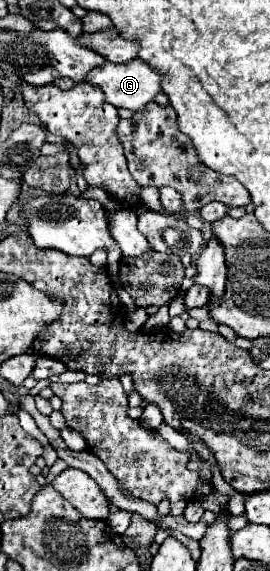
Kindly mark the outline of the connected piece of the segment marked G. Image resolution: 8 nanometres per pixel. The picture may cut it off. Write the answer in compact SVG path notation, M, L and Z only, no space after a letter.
M134 58L126 64L114 64L114 62L102 62L100 66L96 66L96 70L90 70L88 72L88 78L86 82L90 86L96 86L104 92L108 104L116 106L116 108L128 108L132 112L140 112L144 110L144 106L148 102L152 102L156 98L156 94L162 90L160 84L162 84L162 76L158 72L154 72L146 62Z

